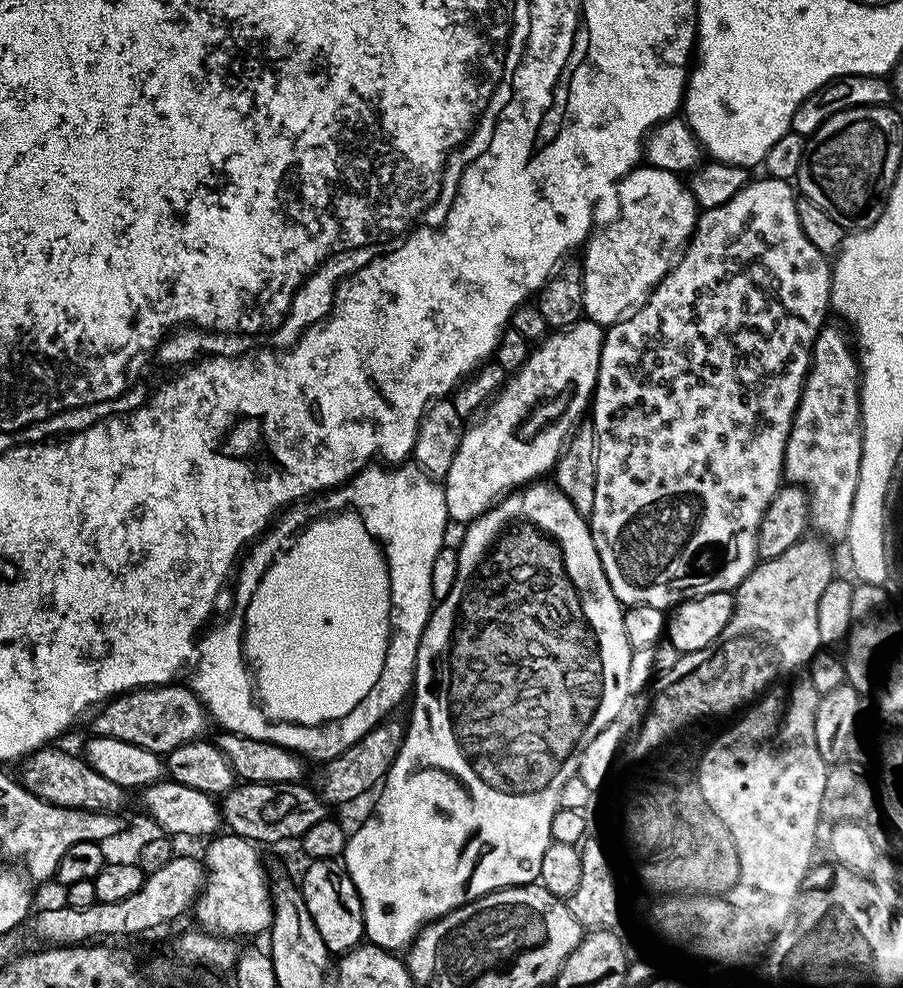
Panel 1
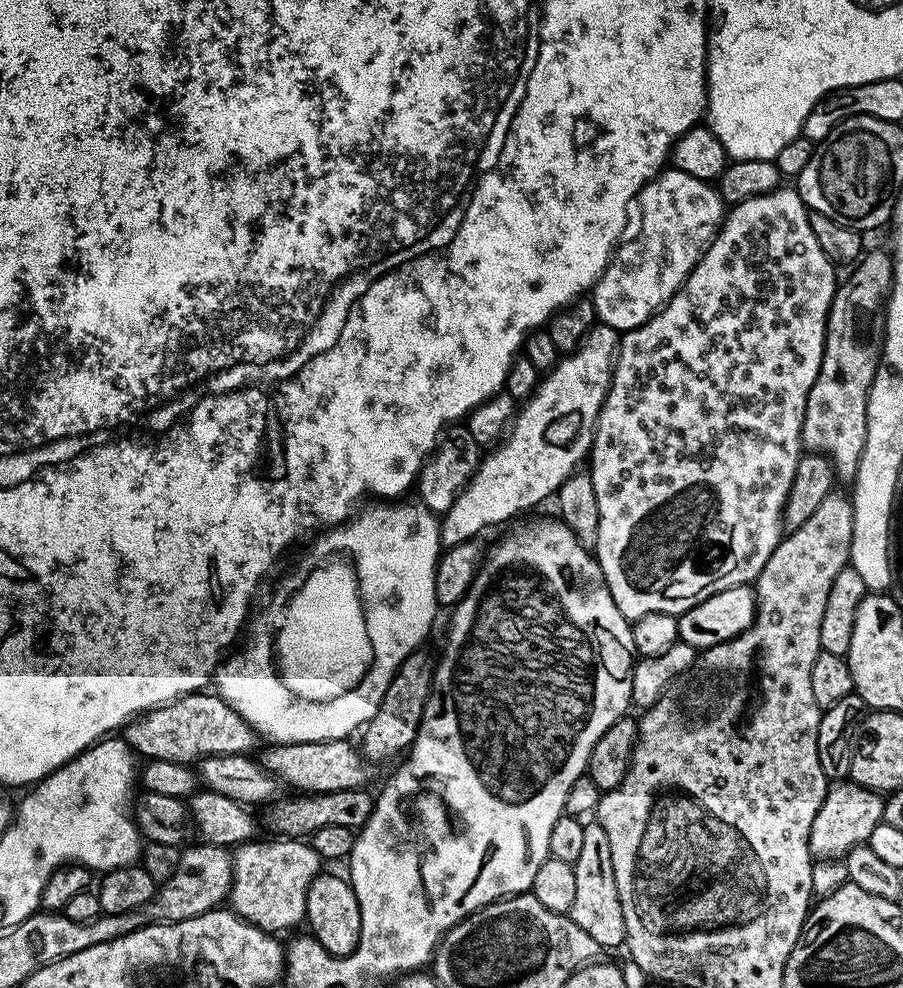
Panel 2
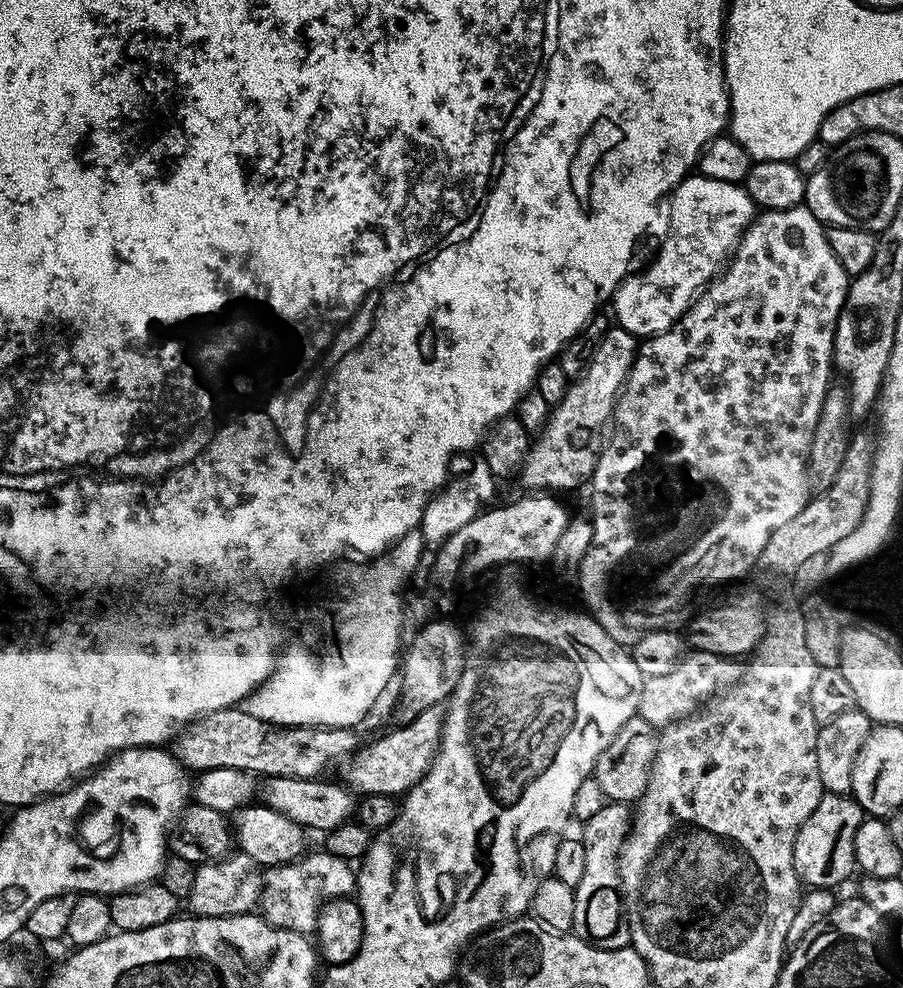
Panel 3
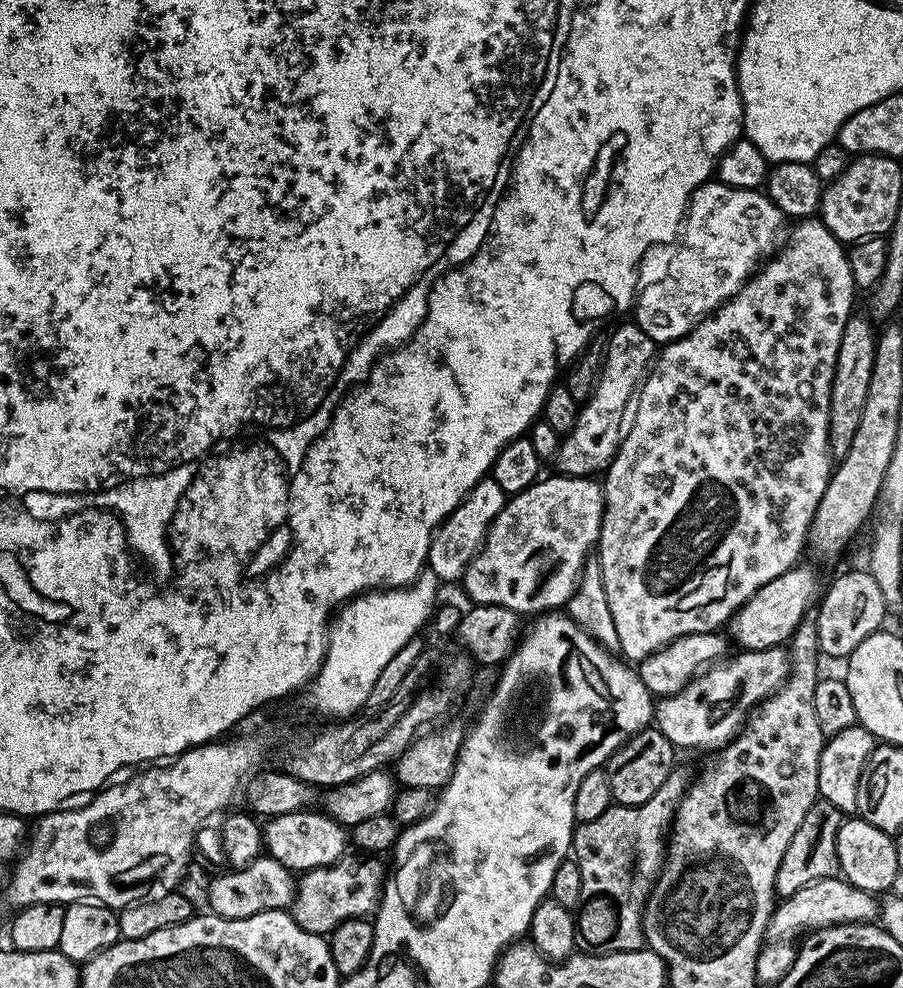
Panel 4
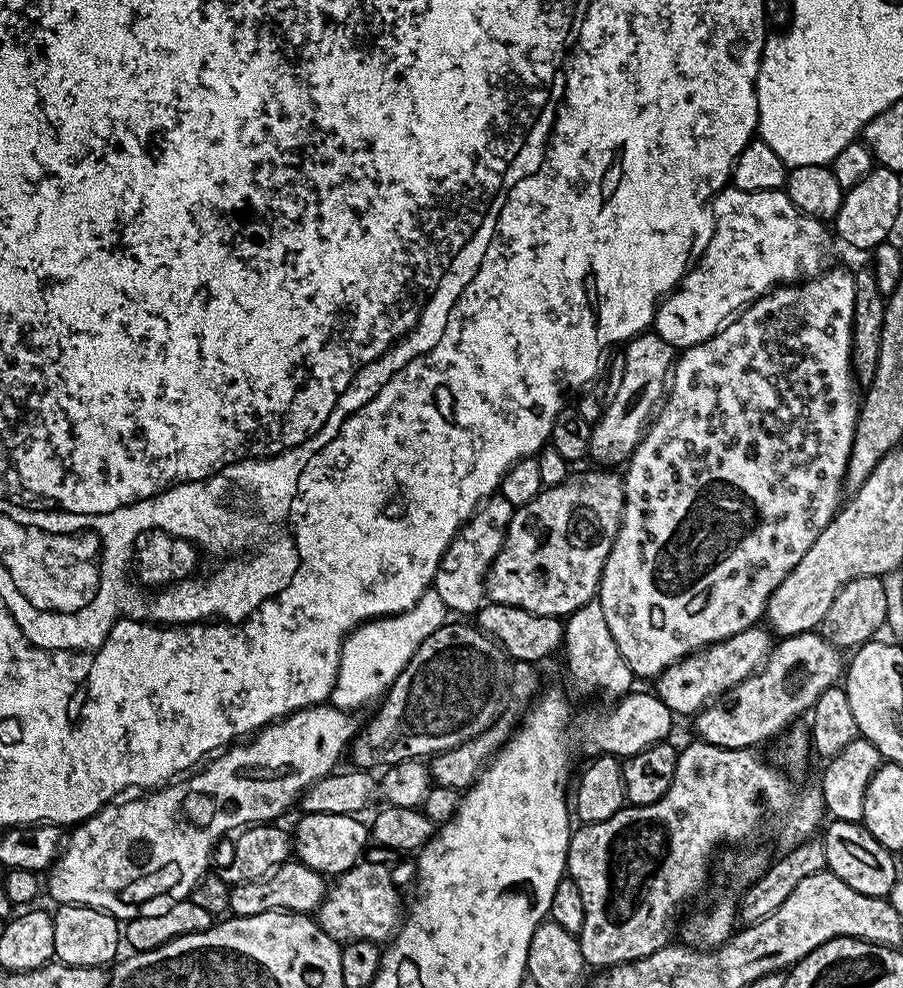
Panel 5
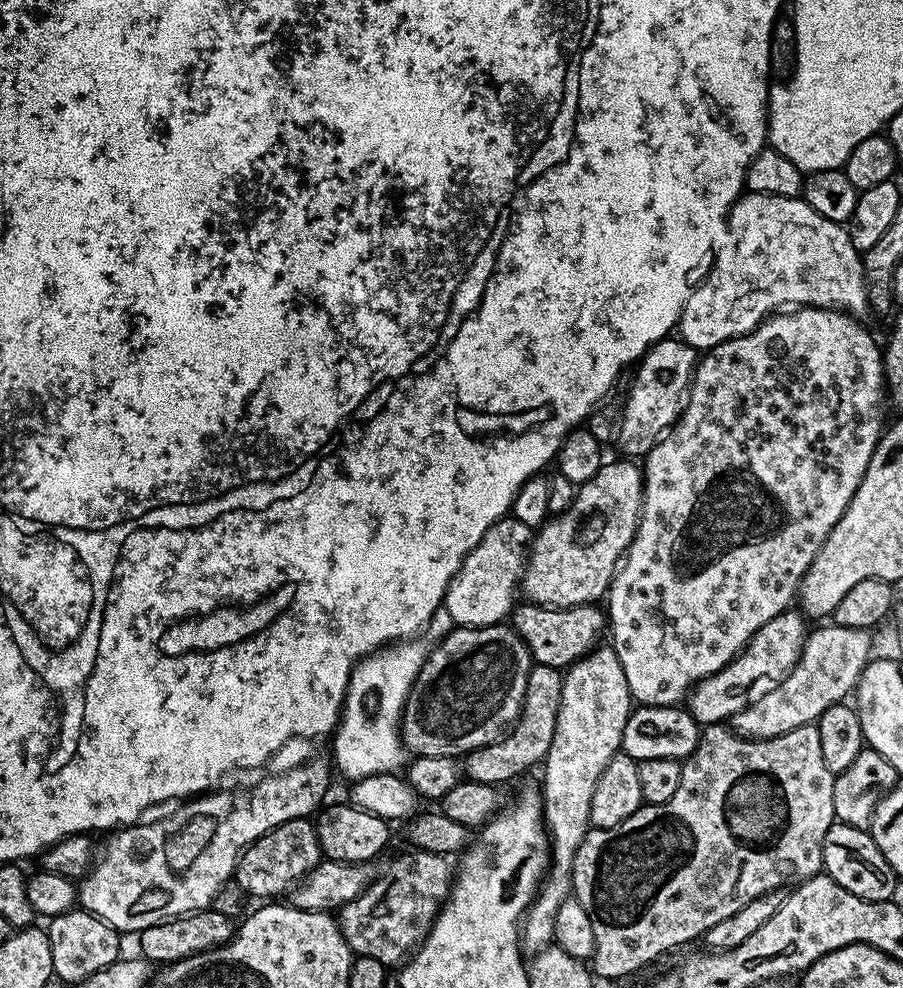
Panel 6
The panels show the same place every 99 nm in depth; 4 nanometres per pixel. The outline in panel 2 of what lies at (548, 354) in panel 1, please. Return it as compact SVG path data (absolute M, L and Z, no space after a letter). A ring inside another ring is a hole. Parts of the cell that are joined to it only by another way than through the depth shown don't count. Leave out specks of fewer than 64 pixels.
M599 322L592 325L592 329L584 336L584 341L580 344L580 349L576 352L570 352L561 355L556 361L556 365L549 368L547 372L543 373L542 379L537 384L535 390L527 400L523 401L522 407L517 411L510 427L507 429L506 435L491 449L492 452L483 457L480 461L480 467L476 469L475 474L472 475L471 480L464 489L460 491L460 495L450 506L450 510L443 513L440 520L440 542L445 549L458 546L460 543L468 541L475 541L479 532L484 532L487 528L492 528L495 524L504 524L507 520L515 521L516 515L519 512L524 512L527 508L532 508L535 504L540 504L543 500L551 501L555 497L556 491L562 486L562 482L566 482L566 478L570 478L573 472L577 471L579 460L587 461L592 451L592 438L596 435L596 423L600 417L600 411L604 405L604 399L608 393L608 387L612 381L612 365L616 362L616 349L620 347L621 333L615 332L610 326L601 324Z

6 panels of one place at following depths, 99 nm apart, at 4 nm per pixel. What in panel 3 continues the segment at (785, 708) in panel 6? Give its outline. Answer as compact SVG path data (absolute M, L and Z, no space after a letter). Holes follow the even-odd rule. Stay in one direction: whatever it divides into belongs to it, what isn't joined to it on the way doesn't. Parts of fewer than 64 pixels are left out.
M692 650L666 674L649 676L645 679L640 695L639 716L646 718L657 730L663 730L677 720L686 718L695 712L701 704L728 691L739 681L742 675L742 664L739 659L719 656L713 652Z

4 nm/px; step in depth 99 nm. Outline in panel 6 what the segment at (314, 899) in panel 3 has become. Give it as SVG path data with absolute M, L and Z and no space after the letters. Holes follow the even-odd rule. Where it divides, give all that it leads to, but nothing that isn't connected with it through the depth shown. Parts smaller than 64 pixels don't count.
M412 850L409 853L409 856L398 857L381 876L379 873L364 892L358 894L358 898L346 902L338 909L340 932L356 956L378 958L378 962L382 962L385 966L403 964L409 953L428 935L433 920L448 899L454 879L453 865L452 868L448 865L449 857L419 850Z

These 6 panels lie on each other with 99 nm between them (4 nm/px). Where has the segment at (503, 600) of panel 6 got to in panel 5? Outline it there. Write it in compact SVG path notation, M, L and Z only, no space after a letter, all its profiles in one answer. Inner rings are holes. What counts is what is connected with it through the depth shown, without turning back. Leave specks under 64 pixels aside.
M493 494L481 503L475 514L461 524L450 546L442 554L436 571L434 592L452 612L476 614L486 603L485 580L495 556L502 550L514 509L506 498Z

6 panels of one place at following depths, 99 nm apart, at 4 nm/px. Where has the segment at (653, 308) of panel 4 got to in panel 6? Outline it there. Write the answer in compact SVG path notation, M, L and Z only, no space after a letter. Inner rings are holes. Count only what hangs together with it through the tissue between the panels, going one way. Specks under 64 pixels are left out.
M745 191L728 215L728 239L722 251L700 283L693 287L682 310L679 339L694 349L707 350L730 338L753 332L763 320L785 306L847 310L857 318L869 315L861 253L852 245L845 225L822 218L818 210L810 210L803 198Z

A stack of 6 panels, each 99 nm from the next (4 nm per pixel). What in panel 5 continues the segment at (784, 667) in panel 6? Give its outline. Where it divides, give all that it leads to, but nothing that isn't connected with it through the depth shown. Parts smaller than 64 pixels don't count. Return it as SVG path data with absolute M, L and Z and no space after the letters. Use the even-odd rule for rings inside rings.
M753 626L734 634L725 640L719 640L708 648L691 652L674 662L662 674L655 677L655 696L660 699L677 717L695 717L702 708L707 708L713 700L724 695L743 680L760 671L774 647L773 637L764 626Z

